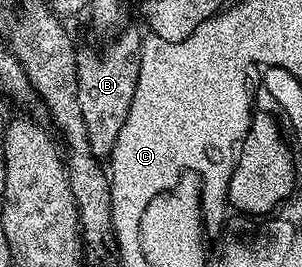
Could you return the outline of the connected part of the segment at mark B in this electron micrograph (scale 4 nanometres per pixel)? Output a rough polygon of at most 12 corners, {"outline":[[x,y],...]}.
{"outline":[[142,33],[76,59],[90,151],[111,154],[138,85]]}

